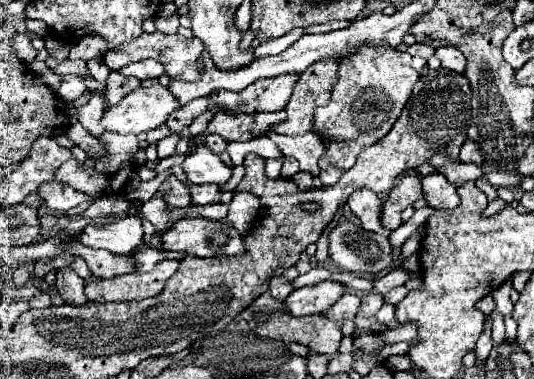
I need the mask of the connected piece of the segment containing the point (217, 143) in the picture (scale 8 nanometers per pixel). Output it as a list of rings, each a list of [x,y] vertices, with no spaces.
[[[209,134],[205,140],[205,146],[213,152],[213,154],[221,154],[227,148],[227,140],[221,138],[219,134]]]

